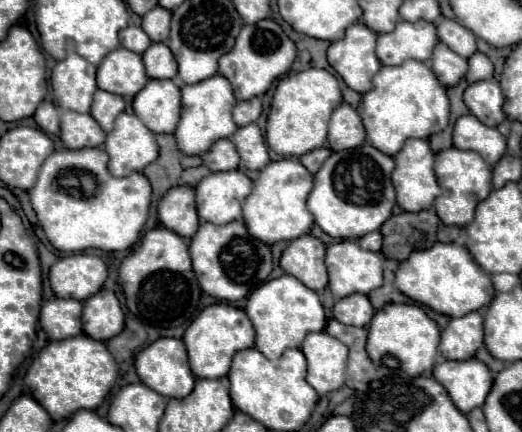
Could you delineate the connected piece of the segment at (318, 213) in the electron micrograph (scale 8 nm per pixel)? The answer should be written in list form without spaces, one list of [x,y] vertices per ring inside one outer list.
[[[369,142],[355,150],[333,152],[315,174],[315,188],[307,198],[307,208],[311,206],[315,224],[331,238],[341,240],[357,240],[379,230],[395,206],[395,188],[391,184],[393,168],[393,158],[375,150]]]

